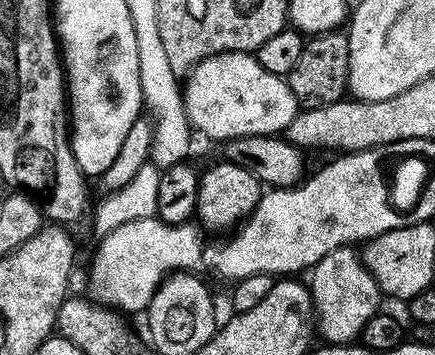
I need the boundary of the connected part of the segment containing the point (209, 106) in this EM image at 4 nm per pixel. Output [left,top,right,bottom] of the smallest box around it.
[183,52,299,142]

